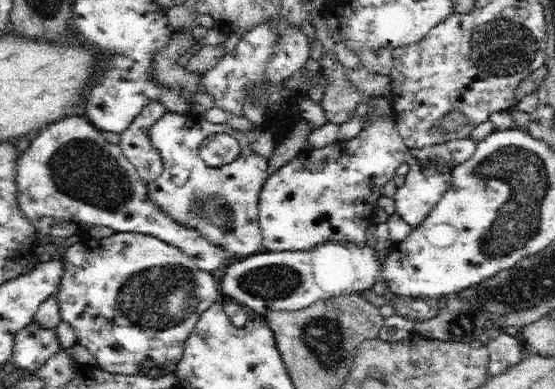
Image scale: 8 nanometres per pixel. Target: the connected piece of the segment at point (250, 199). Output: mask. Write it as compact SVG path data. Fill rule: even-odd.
M190 111L185 114L175 112L165 113L147 133L151 139L152 146L159 152L164 165L162 174L155 181L148 182L148 194L151 201L161 207L169 218L176 220L179 224L184 224L189 228L199 230L209 242L218 244L226 248L226 256L244 256L263 251L262 232L258 219L258 205L260 200L260 190L269 178L269 161L253 153L247 134L235 130L228 126L227 121L222 124L213 124L205 118L205 114L197 111ZM216 133L228 133L239 141L241 154L235 161L221 167L211 167L200 158L200 147L202 142Z

